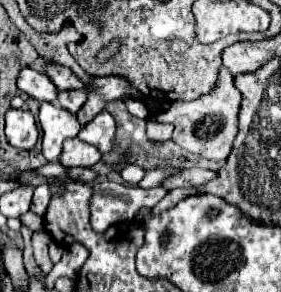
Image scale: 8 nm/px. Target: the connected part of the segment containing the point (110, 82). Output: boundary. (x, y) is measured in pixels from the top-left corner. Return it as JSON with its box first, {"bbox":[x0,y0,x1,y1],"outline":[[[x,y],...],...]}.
{"bbox":[76,75,140,125],"outline":[[[114,75],[92,79],[86,93],[88,93],[88,99],[86,99],[84,107],[76,113],[80,125],[86,125],[88,121],[92,121],[92,117],[96,113],[100,113],[110,101],[120,99],[124,93],[130,93],[132,97],[140,97],[140,93],[136,93],[136,89],[132,89],[126,81],[122,81],[120,77],[114,77]]]}

